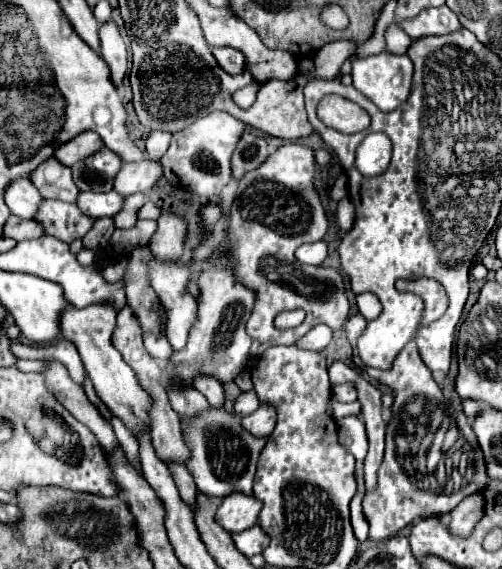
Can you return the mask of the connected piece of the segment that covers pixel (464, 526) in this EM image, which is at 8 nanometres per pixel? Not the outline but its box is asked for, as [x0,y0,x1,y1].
[449,493,485,537]

